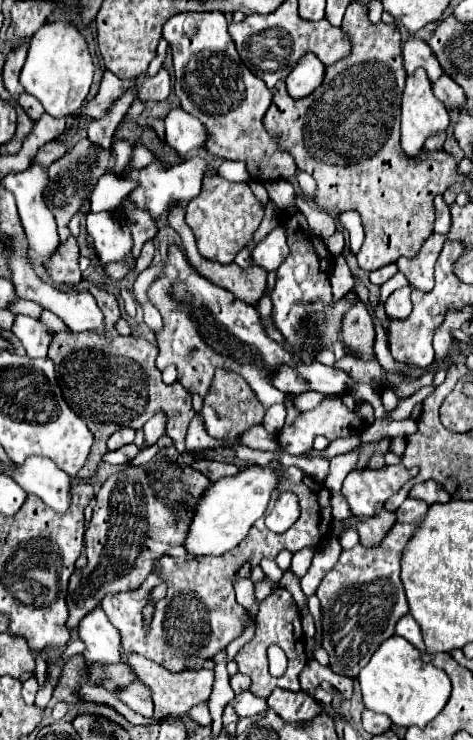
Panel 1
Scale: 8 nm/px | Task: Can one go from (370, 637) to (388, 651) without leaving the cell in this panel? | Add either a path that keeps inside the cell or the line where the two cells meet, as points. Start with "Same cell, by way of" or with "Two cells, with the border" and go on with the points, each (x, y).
Two cells, with the border (356, 678), (359, 672), (369, 663), (377, 648), (395, 634)

